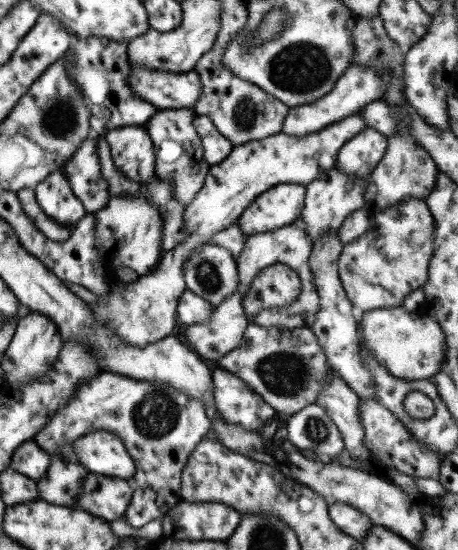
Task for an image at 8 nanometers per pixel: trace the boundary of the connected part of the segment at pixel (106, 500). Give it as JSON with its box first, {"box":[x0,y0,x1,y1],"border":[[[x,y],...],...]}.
{"box":[74,473,133,522],"border":[[[90,473],[82,486],[74,509],[83,510],[109,522],[123,517],[133,496],[130,482]]]}

